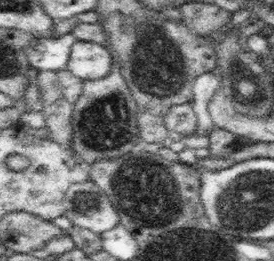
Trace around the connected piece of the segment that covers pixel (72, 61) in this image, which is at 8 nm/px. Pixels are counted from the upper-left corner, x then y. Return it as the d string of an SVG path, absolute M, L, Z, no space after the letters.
M78 41L73 44L68 64L69 70L78 80L97 80L111 74L113 56L109 49L93 42Z

